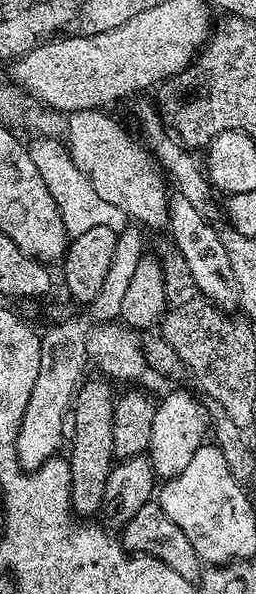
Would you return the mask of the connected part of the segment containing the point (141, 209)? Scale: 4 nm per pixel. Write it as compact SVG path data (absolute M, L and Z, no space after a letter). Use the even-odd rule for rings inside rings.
M85 109L65 118L64 141L70 157L74 165L90 178L98 194L115 210L122 212L123 209L132 216L129 218L154 225L167 216L166 177L157 159L140 142L133 141L129 131L120 122L113 121L108 114L101 109Z

